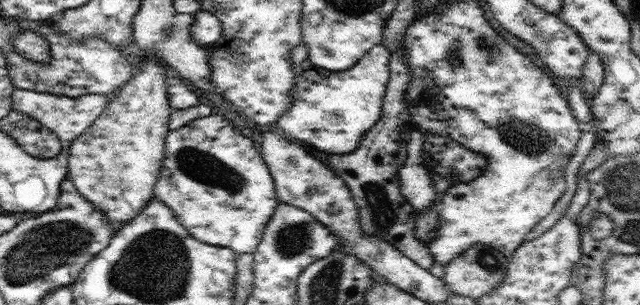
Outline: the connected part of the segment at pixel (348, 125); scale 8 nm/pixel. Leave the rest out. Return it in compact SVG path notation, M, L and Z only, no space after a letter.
M377 45L349 69L331 72L313 66L303 70L295 78L293 94L290 95L292 103L278 118L278 127L328 155L355 151L362 137L381 118L383 97L390 78L389 57L390 51L383 45Z

